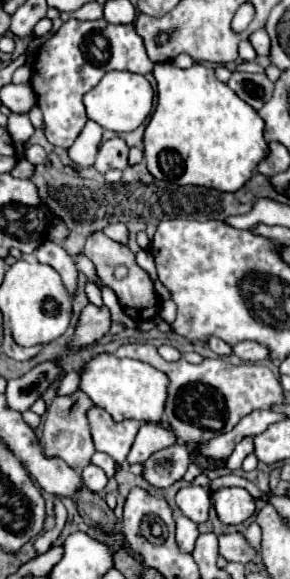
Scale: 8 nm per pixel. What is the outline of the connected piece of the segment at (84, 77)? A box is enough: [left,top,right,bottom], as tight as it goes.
[31,17,153,149]

